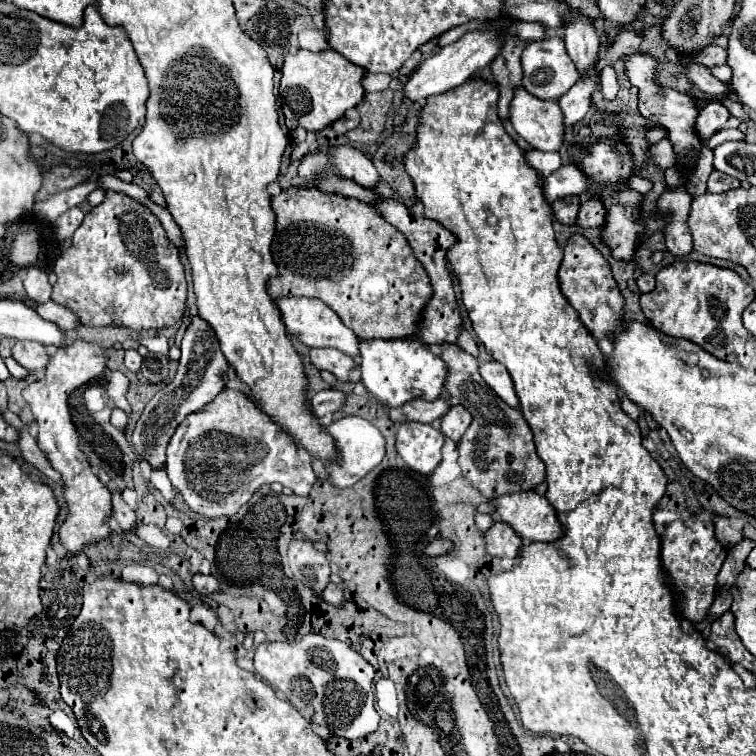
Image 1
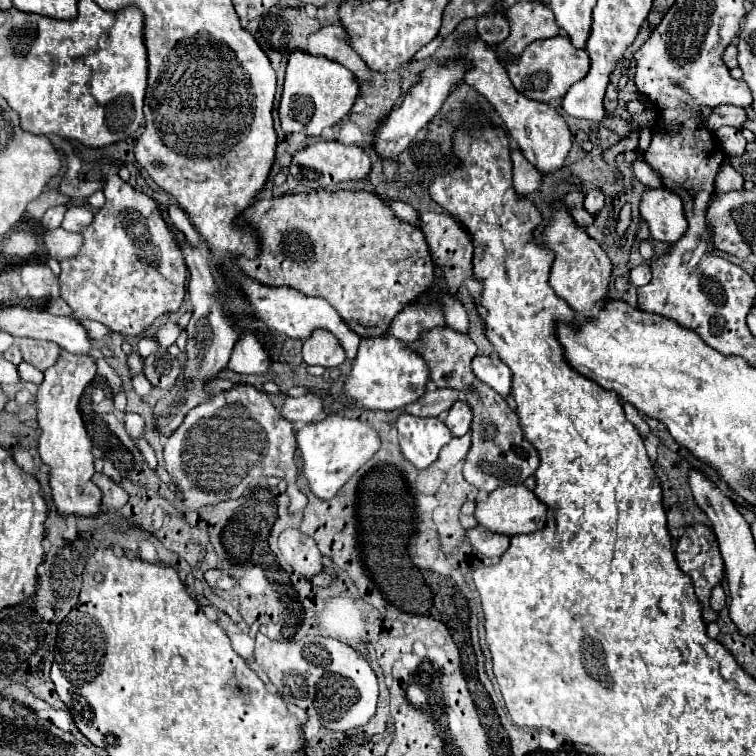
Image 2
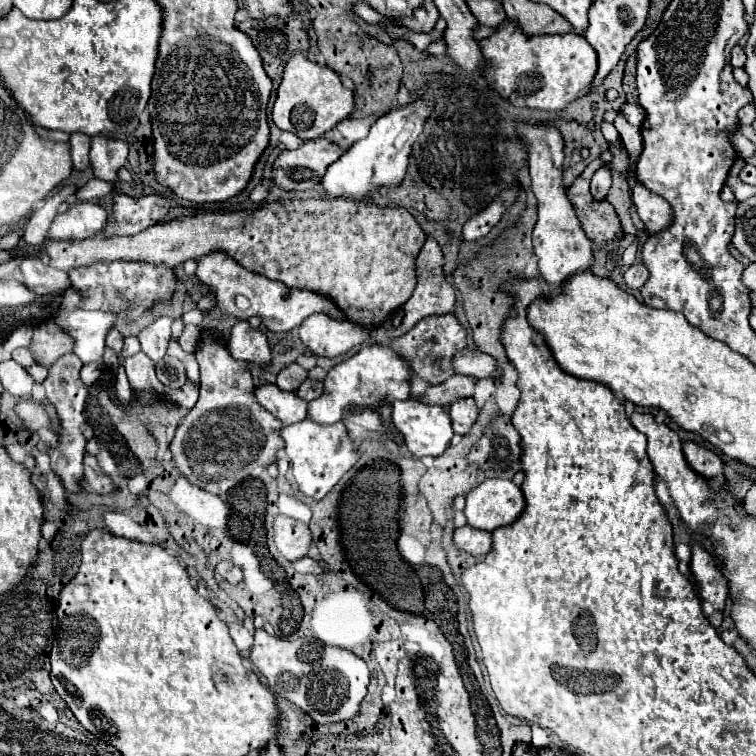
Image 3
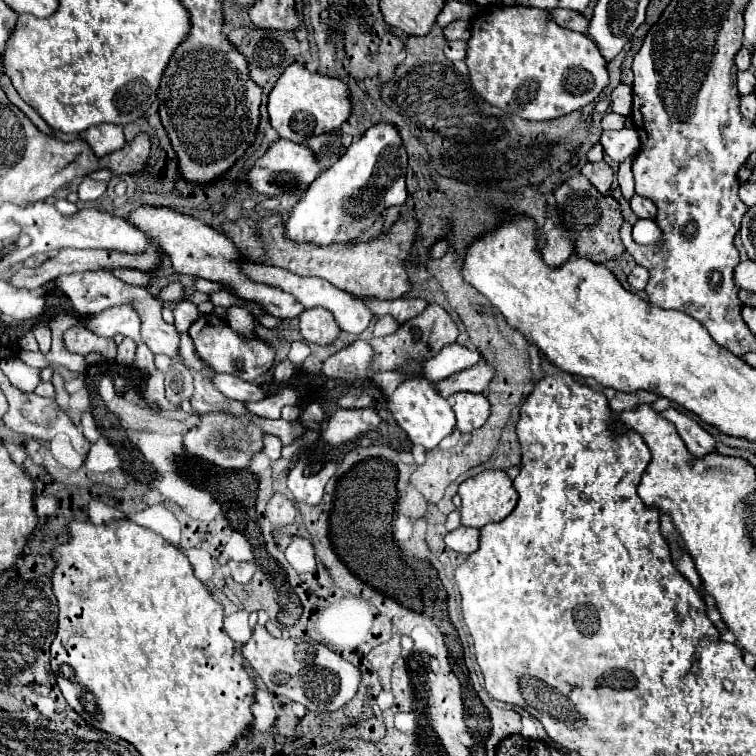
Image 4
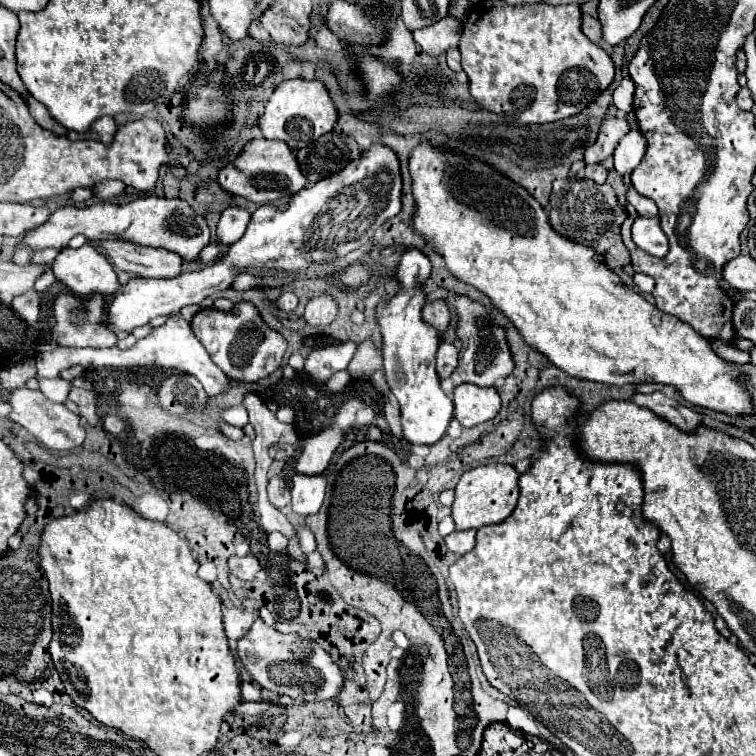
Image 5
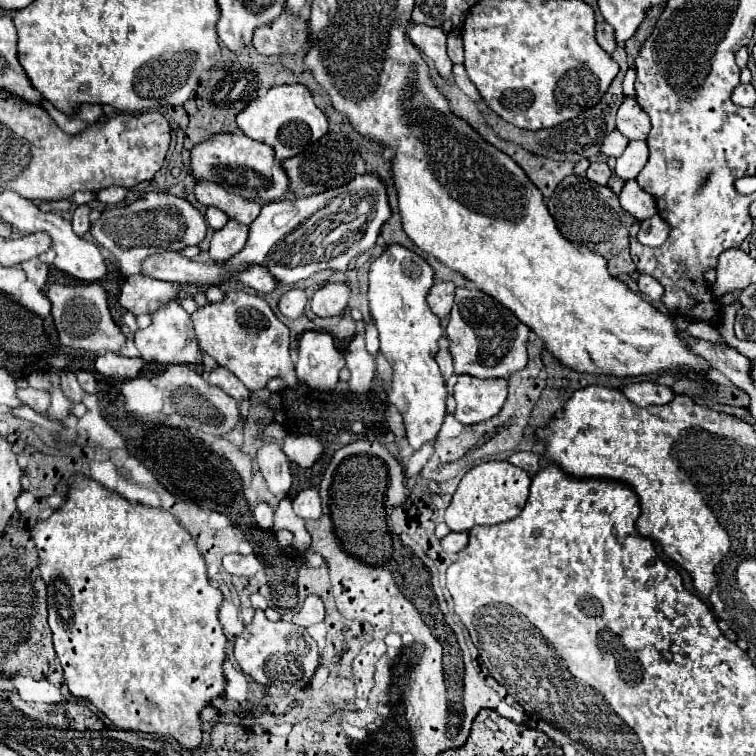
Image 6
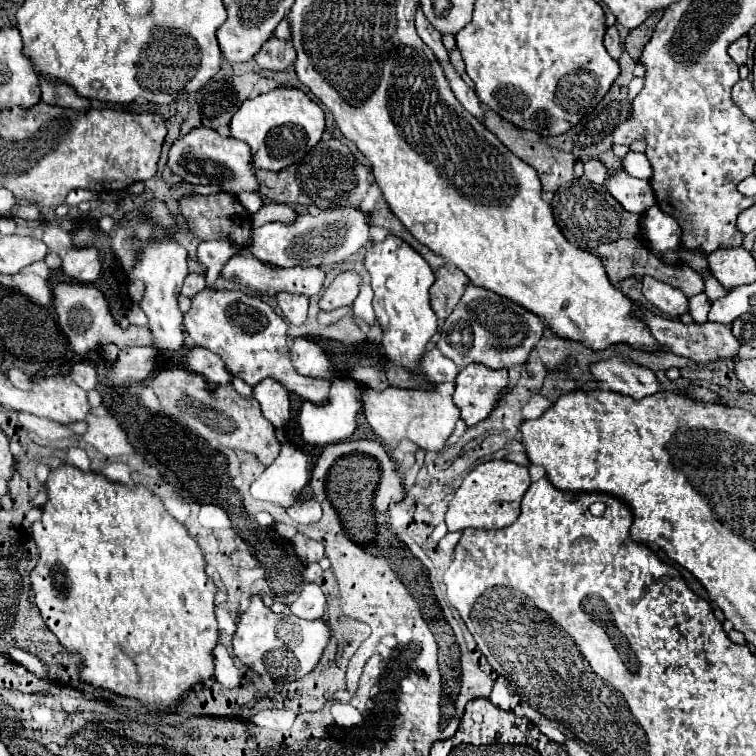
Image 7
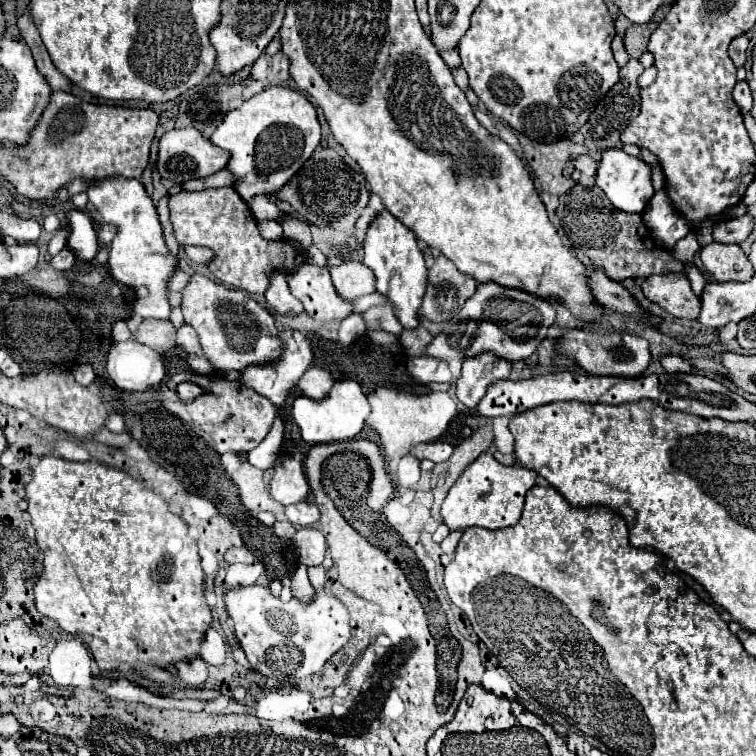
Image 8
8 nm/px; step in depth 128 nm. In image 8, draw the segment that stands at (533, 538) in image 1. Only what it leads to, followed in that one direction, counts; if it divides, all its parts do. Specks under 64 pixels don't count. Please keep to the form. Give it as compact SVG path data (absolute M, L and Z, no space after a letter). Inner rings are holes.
M482 454L476 462L472 462L458 482L450 488L444 504L442 504L442 518L450 530L464 530L470 526L480 528L506 528L514 526L520 520L524 496L534 486L536 472L522 468L518 464L504 466L492 454Z

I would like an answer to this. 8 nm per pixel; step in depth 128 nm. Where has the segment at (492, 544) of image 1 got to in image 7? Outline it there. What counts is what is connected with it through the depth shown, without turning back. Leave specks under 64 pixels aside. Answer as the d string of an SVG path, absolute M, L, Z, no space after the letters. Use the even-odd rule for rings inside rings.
M448 532L448 534L440 540L440 548L442 548L444 552L452 554L452 552L454 552L454 546L456 546L458 540L460 540L460 536L462 536L462 532Z

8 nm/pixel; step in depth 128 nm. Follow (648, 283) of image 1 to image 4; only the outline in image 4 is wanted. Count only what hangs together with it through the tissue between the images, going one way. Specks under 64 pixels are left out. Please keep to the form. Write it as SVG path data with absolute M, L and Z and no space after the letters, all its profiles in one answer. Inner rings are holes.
M636 266L630 276L628 276L628 284L634 288L634 290L644 290L646 284L648 284L648 270L644 266Z

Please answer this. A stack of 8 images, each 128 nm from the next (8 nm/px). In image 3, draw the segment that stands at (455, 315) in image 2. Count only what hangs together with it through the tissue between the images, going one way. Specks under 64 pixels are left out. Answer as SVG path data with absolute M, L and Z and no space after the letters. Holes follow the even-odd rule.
M426 236L426 242L424 242L424 248L416 260L416 274L418 274L418 286L414 290L414 294L410 296L410 300L402 306L404 310L404 320L402 320L402 326L398 328L390 328L384 330L382 327L376 330L371 330L371 341L382 340L384 344L388 344L392 338L396 336L402 336L406 330L410 330L416 322L420 322L422 318L428 318L428 316L442 316L442 314L454 314L454 304L456 304L456 294L454 294L454 288L450 286L450 282L446 282L446 274L444 274L444 256L442 256L442 250L438 246L438 242L434 240L434 236Z

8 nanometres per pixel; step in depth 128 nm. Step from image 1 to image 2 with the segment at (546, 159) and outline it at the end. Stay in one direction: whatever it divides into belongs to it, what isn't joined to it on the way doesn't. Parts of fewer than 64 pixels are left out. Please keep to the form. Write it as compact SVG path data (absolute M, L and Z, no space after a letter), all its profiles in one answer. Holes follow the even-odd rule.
M516 148L512 150L512 162L514 162L514 188L520 196L526 196L530 192L538 192L542 186L544 176L532 168L532 164L522 156L522 152Z

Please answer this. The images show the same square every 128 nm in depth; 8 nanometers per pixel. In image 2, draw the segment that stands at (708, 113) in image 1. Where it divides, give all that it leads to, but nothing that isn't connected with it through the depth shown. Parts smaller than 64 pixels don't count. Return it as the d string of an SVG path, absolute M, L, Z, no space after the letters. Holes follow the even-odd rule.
M726 104L726 106L718 108L718 116L716 116L716 110L712 110L710 116L704 116L704 120L706 120L706 124L708 124L708 128L710 128L712 132L716 132L716 124L718 124L718 128L720 128L720 126L742 128L742 124L744 124L744 120L746 120L746 112L744 112L744 108Z

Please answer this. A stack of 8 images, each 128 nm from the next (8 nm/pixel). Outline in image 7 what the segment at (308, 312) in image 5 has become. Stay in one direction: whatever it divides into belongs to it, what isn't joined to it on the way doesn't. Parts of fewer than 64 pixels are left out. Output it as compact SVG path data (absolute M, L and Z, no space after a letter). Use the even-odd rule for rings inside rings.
M342 272L338 274L332 284L320 294L318 298L318 306L324 312L342 308L342 306L352 306L352 302L356 300L358 292L360 292L360 282L362 276L356 272Z

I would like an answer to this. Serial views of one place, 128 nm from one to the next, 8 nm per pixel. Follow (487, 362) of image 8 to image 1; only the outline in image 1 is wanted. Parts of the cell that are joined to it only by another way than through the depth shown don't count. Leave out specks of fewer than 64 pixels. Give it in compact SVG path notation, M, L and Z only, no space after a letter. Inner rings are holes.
M452 406L444 416L442 416L442 426L440 426L440 432L444 436L448 436L450 440L458 442L462 438L462 434L468 430L472 422L472 416L470 412L464 408L464 406Z

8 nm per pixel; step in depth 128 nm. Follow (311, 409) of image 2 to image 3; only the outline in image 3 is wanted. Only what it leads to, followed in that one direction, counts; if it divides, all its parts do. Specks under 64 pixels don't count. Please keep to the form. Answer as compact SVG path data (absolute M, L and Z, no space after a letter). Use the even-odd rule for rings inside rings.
M266 384L254 390L258 402L280 418L284 424L296 424L308 416L308 402L296 396L294 392L284 392L276 384Z

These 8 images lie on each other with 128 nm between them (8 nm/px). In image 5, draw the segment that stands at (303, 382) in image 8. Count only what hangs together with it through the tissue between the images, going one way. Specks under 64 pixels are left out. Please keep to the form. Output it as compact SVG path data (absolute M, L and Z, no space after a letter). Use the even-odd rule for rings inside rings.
M250 302L236 304L232 312L220 312L214 308L200 310L190 324L194 336L202 342L210 358L236 382L258 382L280 368L286 352L286 338L268 328Z

